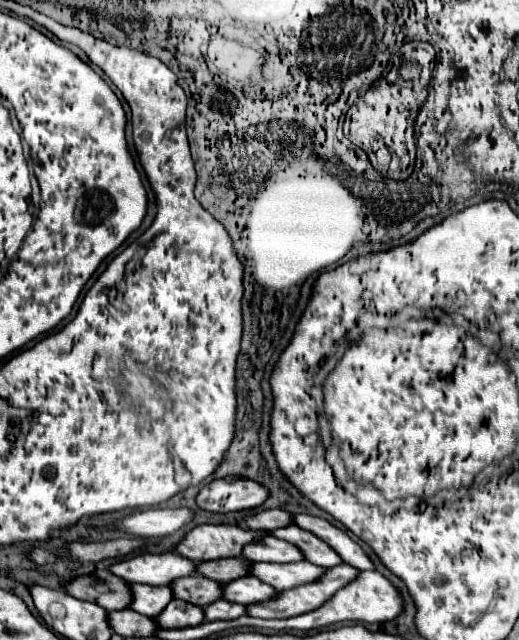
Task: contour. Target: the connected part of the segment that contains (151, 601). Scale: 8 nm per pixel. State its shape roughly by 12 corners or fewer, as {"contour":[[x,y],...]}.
{"contour":[[131,584],[129,608],[155,618],[171,602],[169,586]]}

